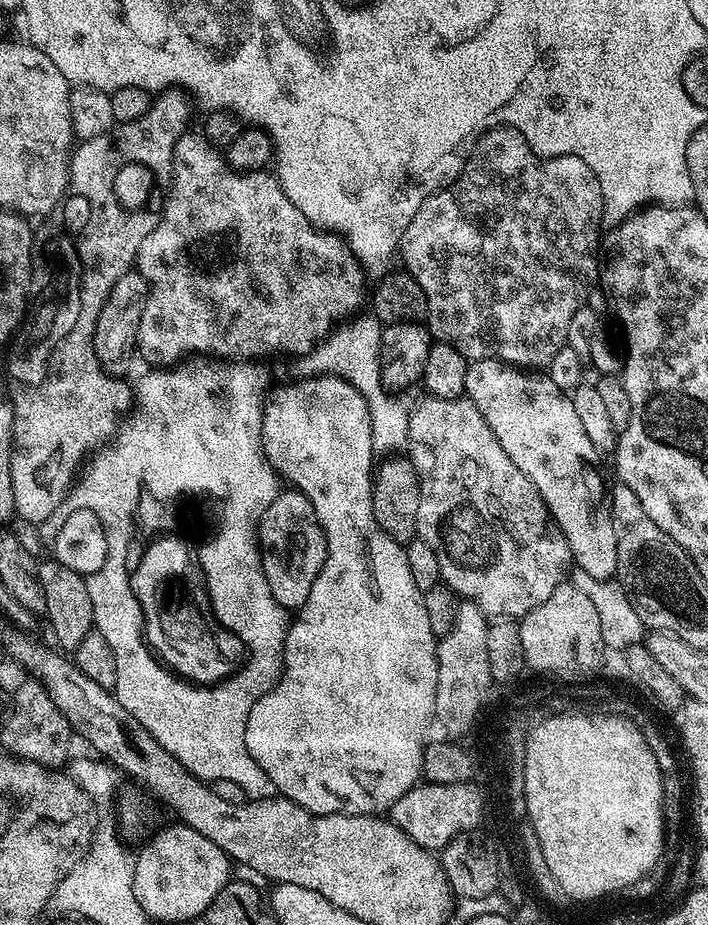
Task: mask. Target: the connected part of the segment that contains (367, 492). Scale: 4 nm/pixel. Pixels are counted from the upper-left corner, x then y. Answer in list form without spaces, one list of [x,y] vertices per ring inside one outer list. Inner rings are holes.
[[[317,376],[313,379],[301,379],[299,382],[292,382],[289,388],[280,388],[276,392],[276,404],[269,403],[266,408],[265,422],[263,424],[263,451],[266,453],[267,459],[270,461],[276,472],[286,481],[289,480],[289,485],[294,486],[295,491],[303,492],[304,497],[312,504],[312,509],[316,515],[316,521],[320,524],[320,528],[324,532],[324,541],[328,547],[328,557],[324,559],[322,570],[312,580],[312,589],[306,598],[304,605],[295,613],[294,619],[289,623],[288,634],[285,638],[284,644],[284,660],[282,663],[282,671],[279,679],[272,689],[264,697],[262,697],[249,712],[249,718],[246,722],[245,742],[249,754],[253,756],[254,762],[262,768],[269,775],[270,781],[276,787],[277,793],[285,800],[292,800],[295,804],[302,805],[306,810],[310,810],[316,816],[329,816],[332,812],[345,812],[348,816],[379,816],[387,813],[394,806],[394,802],[398,802],[398,798],[402,798],[402,794],[406,794],[412,788],[416,787],[418,781],[422,776],[422,769],[426,764],[426,739],[424,735],[428,732],[428,723],[431,725],[434,720],[434,713],[436,710],[436,687],[438,686],[438,666],[436,665],[436,646],[438,643],[437,637],[432,635],[430,630],[430,618],[426,618],[426,606],[424,605],[423,595],[418,590],[418,586],[414,582],[414,574],[410,574],[410,562],[408,561],[408,553],[405,545],[394,542],[394,538],[390,538],[390,534],[386,534],[382,530],[382,526],[374,516],[374,506],[372,505],[372,485],[374,483],[374,460],[372,464],[372,454],[374,455],[374,447],[372,445],[372,413],[368,408],[368,401],[366,401],[363,393],[355,388],[353,384],[346,380],[340,379],[337,376]]]

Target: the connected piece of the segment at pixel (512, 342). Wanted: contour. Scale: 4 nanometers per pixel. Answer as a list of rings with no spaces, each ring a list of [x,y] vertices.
[[[489,130],[484,133],[483,136],[479,137],[478,143],[471,156],[468,157],[468,163],[464,165],[464,170],[461,172],[457,180],[453,180],[451,184],[447,185],[431,201],[432,213],[428,216],[428,221],[425,222],[424,228],[429,232],[428,248],[432,252],[428,252],[424,257],[416,256],[412,260],[412,265],[407,266],[406,272],[416,280],[418,286],[422,288],[425,292],[426,302],[428,303],[428,315],[426,317],[426,327],[429,332],[432,333],[433,337],[439,343],[449,344],[454,346],[454,350],[458,350],[460,353],[469,360],[469,362],[474,360],[502,360],[506,364],[511,364],[518,368],[523,368],[525,370],[544,370],[551,365],[552,360],[557,354],[559,354],[568,343],[568,331],[570,330],[571,319],[574,318],[576,311],[585,303],[584,300],[584,288],[580,283],[583,282],[584,276],[595,277],[598,272],[598,260],[596,264],[596,247],[601,247],[602,244],[602,221],[604,219],[604,195],[600,189],[600,183],[598,178],[590,170],[590,166],[586,166],[586,162],[582,162],[576,156],[554,156],[551,158],[541,158],[532,151],[530,145],[524,141],[523,135],[516,134],[516,136],[511,136],[508,132],[496,132],[497,130]]]

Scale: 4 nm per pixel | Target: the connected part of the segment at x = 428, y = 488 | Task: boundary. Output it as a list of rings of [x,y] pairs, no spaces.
[[[429,395],[418,399],[409,414],[406,452],[412,465],[416,467],[416,473],[420,475],[417,537],[427,542],[430,550],[434,550],[440,567],[440,579],[452,589],[457,597],[463,598],[469,604],[477,604],[480,611],[489,618],[523,618],[530,610],[542,606],[542,602],[546,602],[546,598],[550,598],[550,594],[554,594],[556,587],[569,579],[568,567],[571,569],[574,561],[568,539],[564,537],[564,533],[560,531],[552,515],[549,514],[544,499],[538,494],[538,490],[532,485],[530,478],[526,478],[526,474],[522,474],[522,470],[518,470],[518,466],[514,466],[514,462],[510,462],[510,454],[506,454],[506,450],[502,450],[502,442],[498,442],[498,438],[494,438],[494,430],[490,430],[490,426],[486,426],[486,418],[482,418],[482,414],[478,414],[478,410],[473,406],[471,400],[467,398],[447,400]]]

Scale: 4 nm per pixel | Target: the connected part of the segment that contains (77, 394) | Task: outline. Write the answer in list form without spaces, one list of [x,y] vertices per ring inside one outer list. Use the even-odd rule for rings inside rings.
[[[84,360],[84,368],[76,368],[76,376],[64,376],[58,372],[44,383],[24,384],[24,392],[14,396],[12,411],[15,421],[24,425],[23,434],[15,439],[19,444],[24,444],[24,460],[20,460],[20,468],[16,468],[14,487],[14,506],[20,520],[40,525],[54,515],[59,510],[59,504],[69,495],[72,475],[83,462],[84,455],[87,452],[95,453],[101,445],[116,436],[118,425],[129,411],[134,396],[128,384],[119,384],[108,376],[111,375],[101,368],[99,361],[88,364]]]

